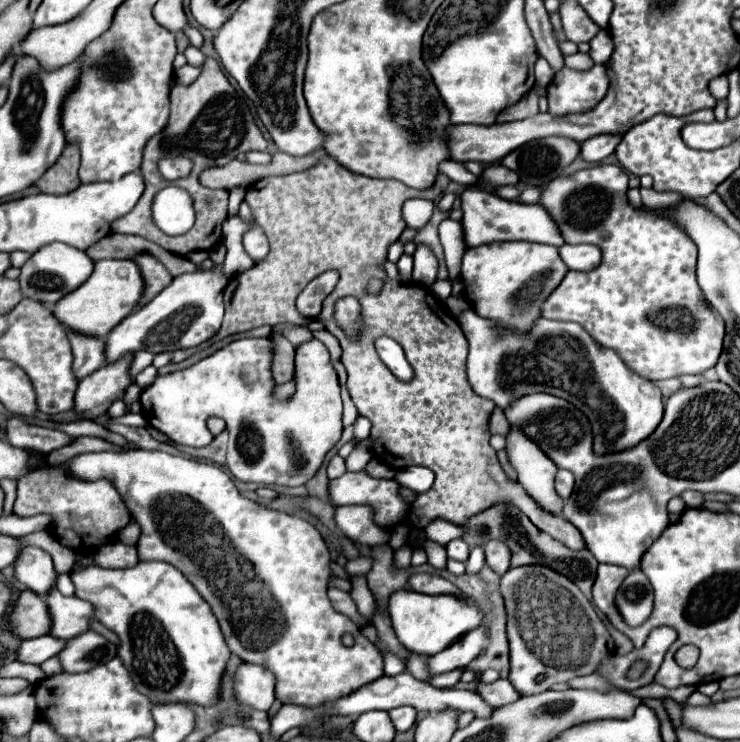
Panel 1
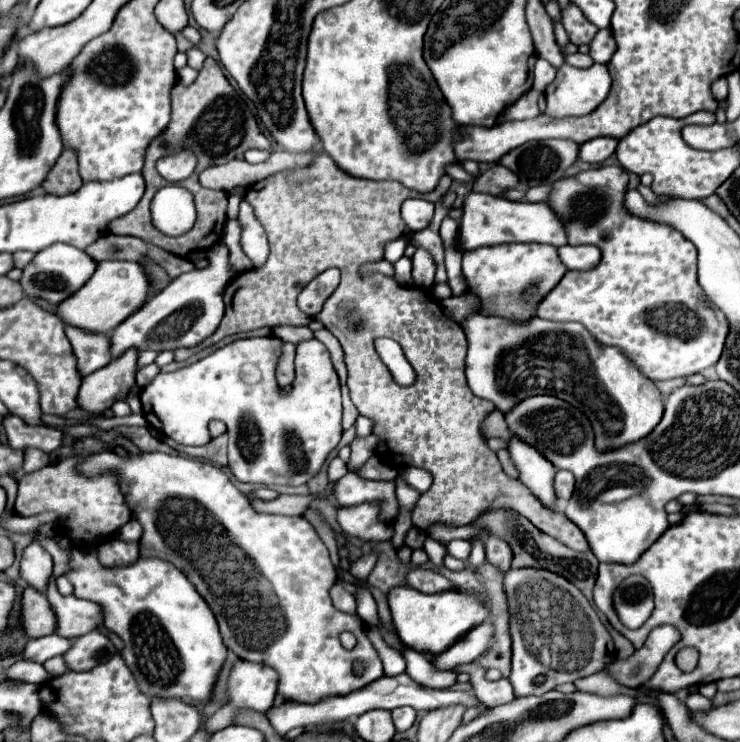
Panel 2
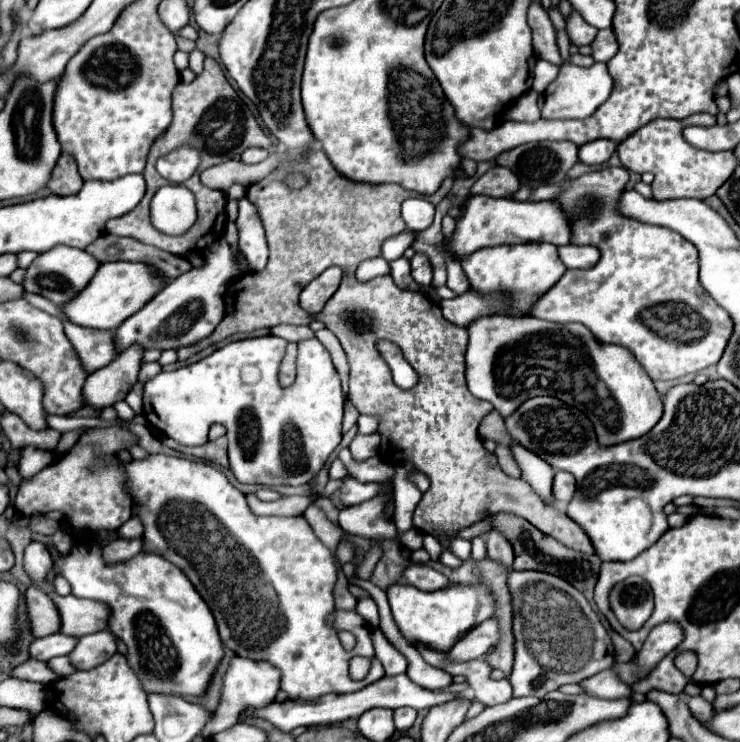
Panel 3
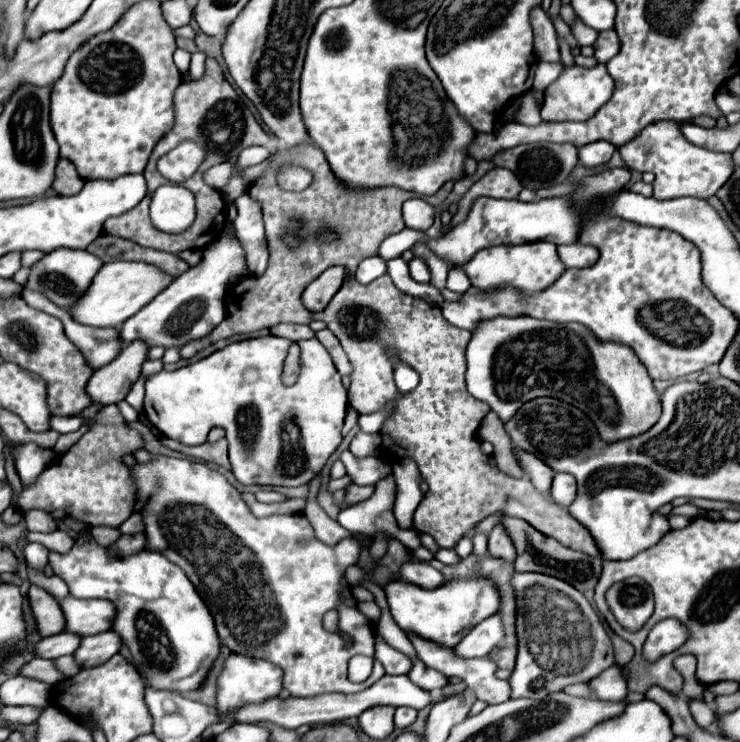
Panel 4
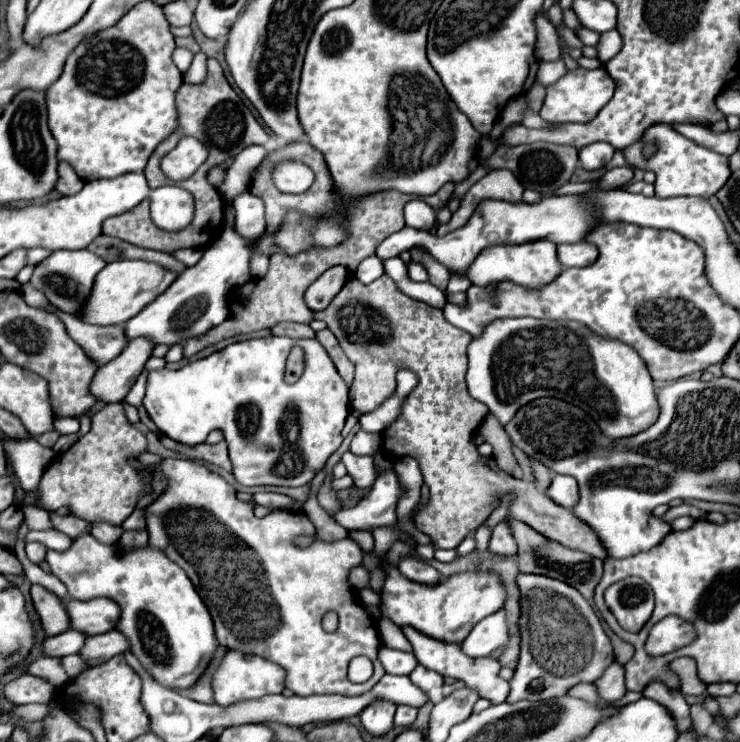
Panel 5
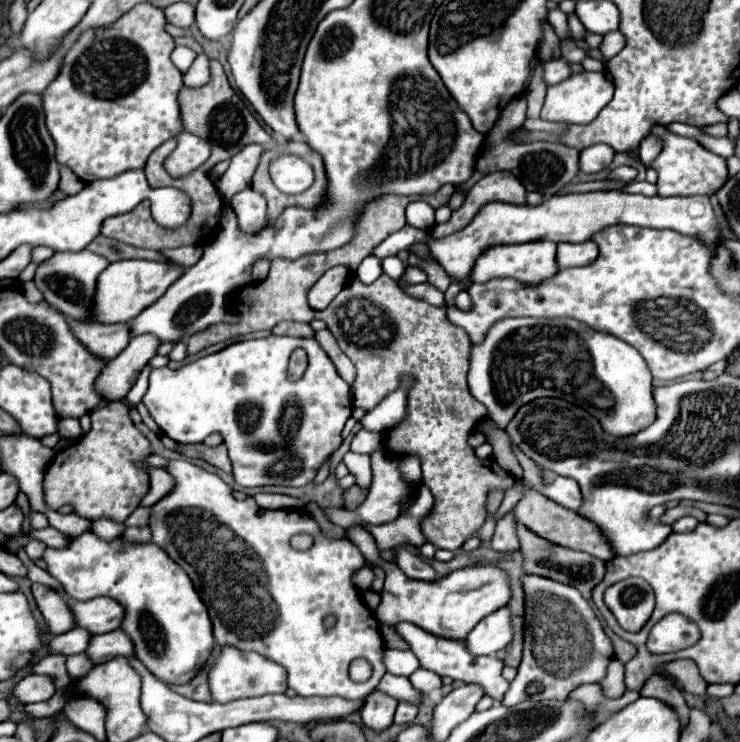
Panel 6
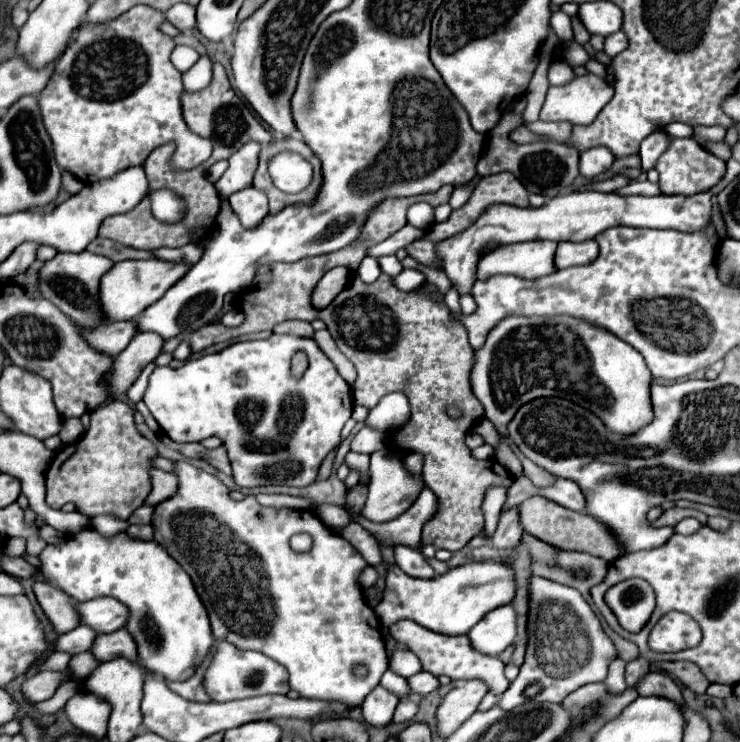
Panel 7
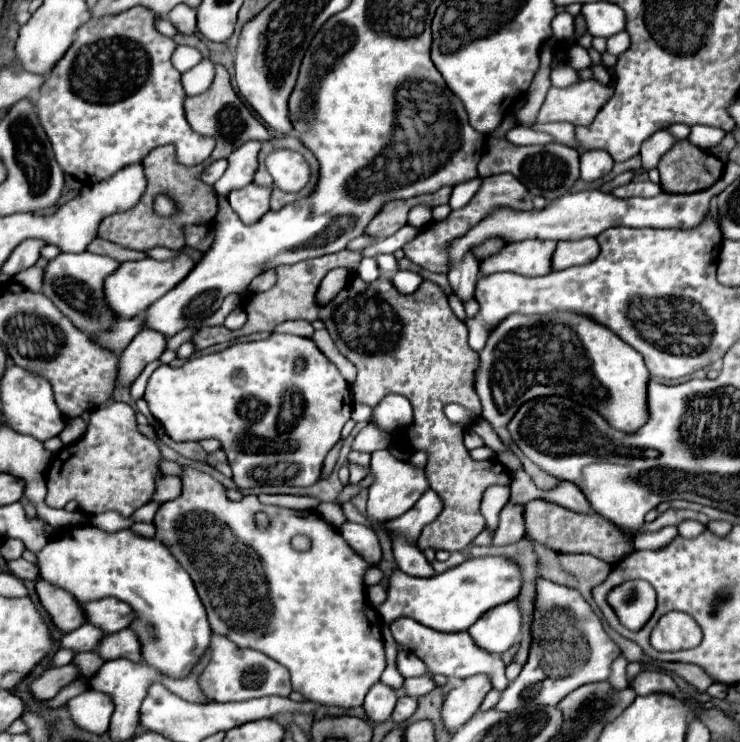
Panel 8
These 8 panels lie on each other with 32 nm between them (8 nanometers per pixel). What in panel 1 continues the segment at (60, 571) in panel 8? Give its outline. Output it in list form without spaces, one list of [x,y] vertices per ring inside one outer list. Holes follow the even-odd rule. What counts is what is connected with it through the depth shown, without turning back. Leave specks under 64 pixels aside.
[[[84,558],[82,560],[88,568],[80,570],[80,572],[74,572],[70,574],[74,586],[76,586],[76,596],[90,602],[94,606],[94,616],[100,624],[104,624],[108,630],[112,630],[120,644],[118,644],[118,658],[124,662],[124,666],[128,668],[134,684],[136,684],[136,690],[140,694],[144,694],[150,704],[198,704],[198,706],[216,706],[220,702],[220,686],[222,686],[222,676],[224,676],[224,670],[226,670],[226,664],[230,660],[230,648],[228,644],[224,644],[224,636],[222,636],[222,630],[218,626],[218,620],[216,616],[212,614],[212,608],[206,604],[206,600],[196,592],[196,588],[192,588],[192,584],[188,582],[188,578],[178,570],[178,568],[172,568],[172,564],[166,564],[166,562],[140,562],[136,564],[134,568],[126,568],[126,570],[104,570],[104,568],[98,568],[94,564],[92,558]]]

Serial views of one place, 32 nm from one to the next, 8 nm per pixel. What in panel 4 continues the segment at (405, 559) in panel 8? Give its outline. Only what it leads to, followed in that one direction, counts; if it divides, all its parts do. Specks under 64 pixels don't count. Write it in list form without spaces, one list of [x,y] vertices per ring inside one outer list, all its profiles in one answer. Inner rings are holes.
[[[414,560],[406,562],[400,570],[400,576],[406,582],[416,584],[416,586],[426,588],[426,590],[434,590],[434,588],[440,588],[446,584],[446,578],[426,562],[414,562]]]

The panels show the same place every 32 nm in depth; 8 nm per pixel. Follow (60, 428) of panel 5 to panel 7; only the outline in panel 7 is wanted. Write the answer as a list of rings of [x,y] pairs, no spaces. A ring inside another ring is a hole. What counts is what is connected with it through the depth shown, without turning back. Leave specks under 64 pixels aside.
[[[67,418],[63,419],[58,436],[64,445],[68,445],[79,440],[84,432],[85,430],[79,418]]]

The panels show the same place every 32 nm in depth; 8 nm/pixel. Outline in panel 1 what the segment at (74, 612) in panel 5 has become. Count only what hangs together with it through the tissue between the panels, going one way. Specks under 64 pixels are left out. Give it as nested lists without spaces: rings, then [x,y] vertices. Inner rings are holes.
[[[52,590],[46,596],[46,604],[52,616],[52,630],[48,630],[48,634],[60,640],[68,640],[88,630],[88,620],[94,616],[92,604],[76,596],[66,598],[58,590]]]

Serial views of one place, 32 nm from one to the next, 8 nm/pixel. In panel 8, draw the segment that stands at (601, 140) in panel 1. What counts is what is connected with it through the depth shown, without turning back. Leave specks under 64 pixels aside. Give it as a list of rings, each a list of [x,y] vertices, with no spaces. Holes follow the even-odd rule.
[[[586,150],[584,154],[580,154],[580,178],[586,182],[598,180],[606,172],[610,172],[612,166],[614,166],[614,160],[612,156],[608,156],[608,152]]]

